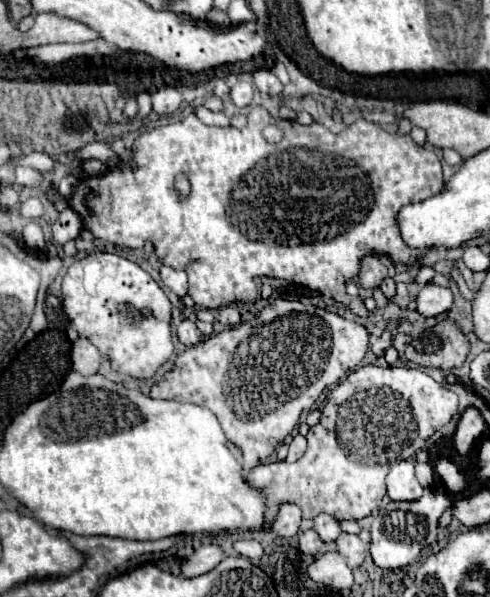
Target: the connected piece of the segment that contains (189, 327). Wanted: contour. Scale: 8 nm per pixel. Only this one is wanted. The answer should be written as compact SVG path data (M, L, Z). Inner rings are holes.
M183 320L183 322L177 326L177 338L179 338L185 346L195 346L195 344L201 342L201 332L197 330L195 322Z

